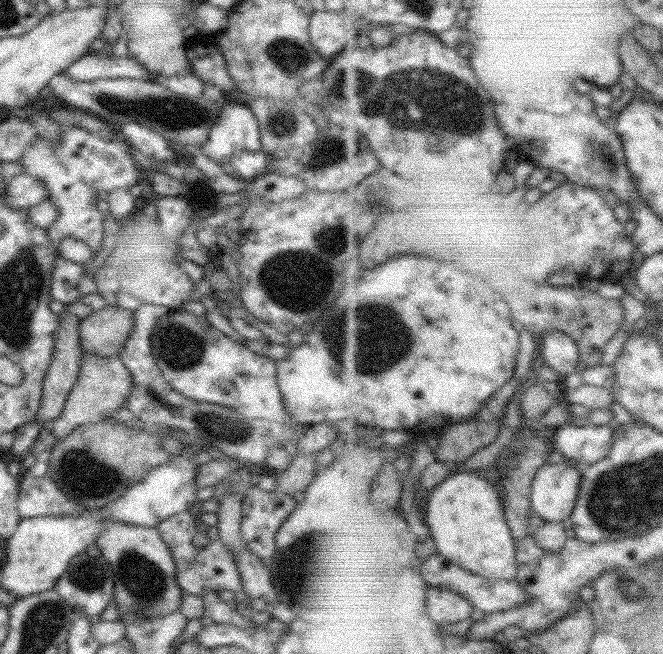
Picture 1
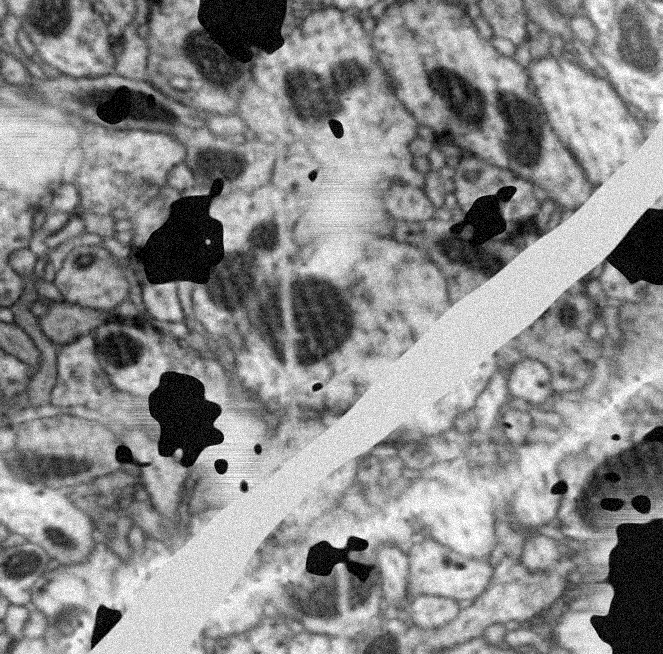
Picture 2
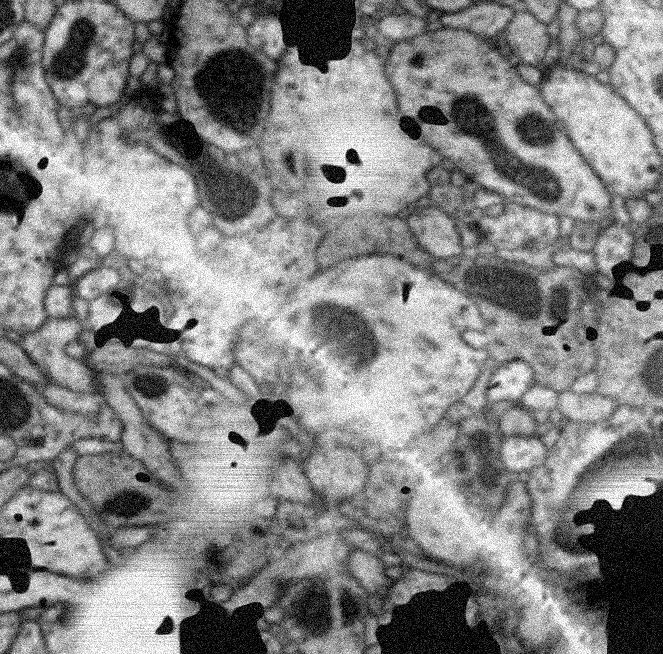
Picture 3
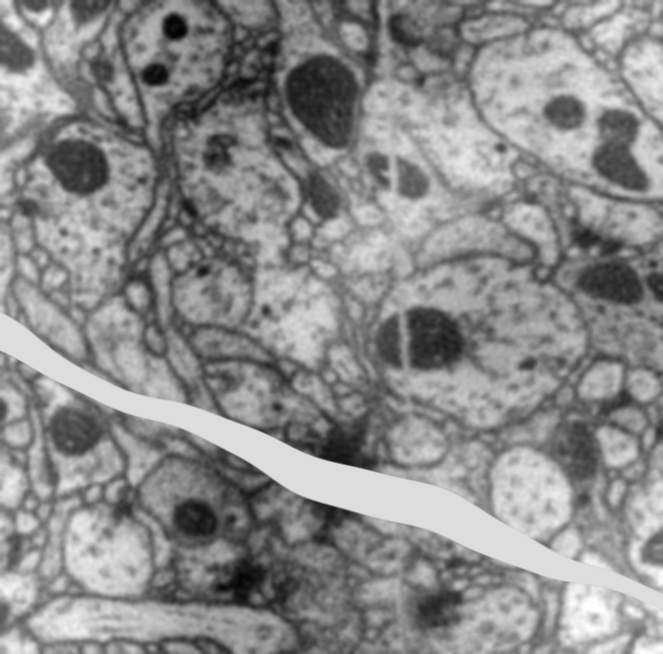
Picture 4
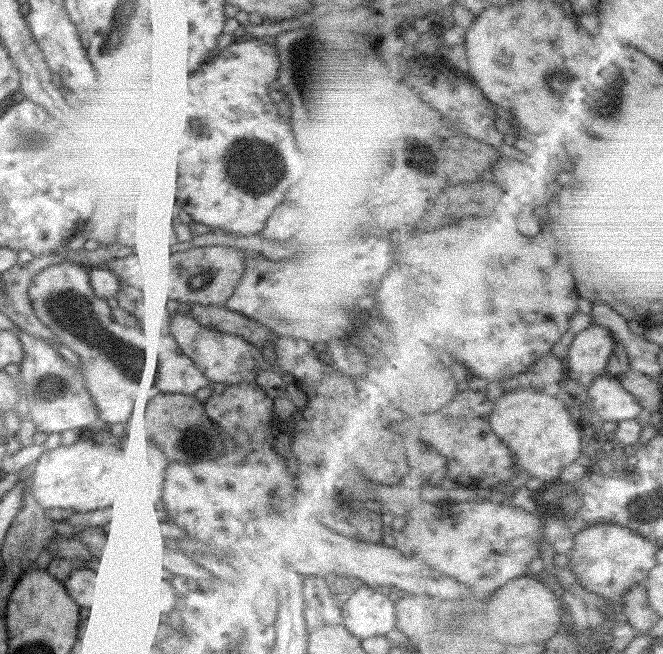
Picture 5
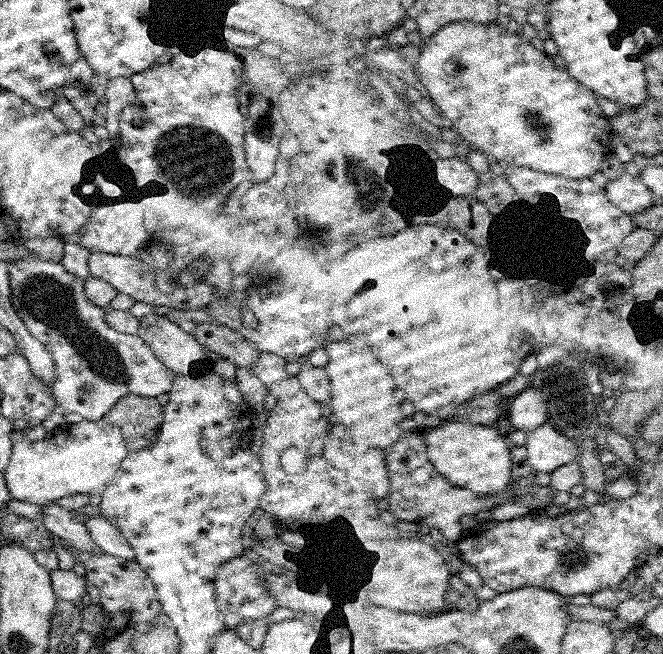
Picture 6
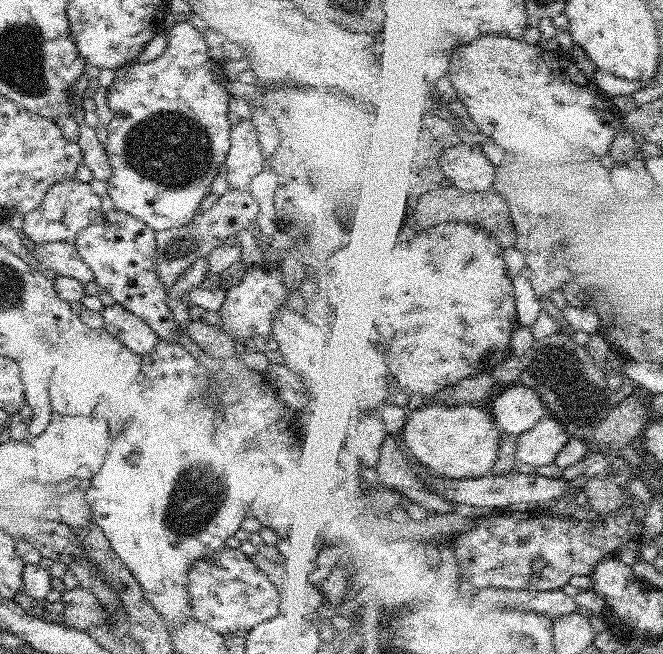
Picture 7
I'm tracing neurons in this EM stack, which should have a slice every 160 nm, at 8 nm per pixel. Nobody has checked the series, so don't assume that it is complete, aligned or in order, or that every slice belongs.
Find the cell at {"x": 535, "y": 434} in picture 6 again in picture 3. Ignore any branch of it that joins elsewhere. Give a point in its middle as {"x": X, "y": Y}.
{"x": 520, "y": 454}

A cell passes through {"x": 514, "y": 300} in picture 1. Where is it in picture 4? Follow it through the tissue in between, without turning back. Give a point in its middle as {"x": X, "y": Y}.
{"x": 643, "y": 309}

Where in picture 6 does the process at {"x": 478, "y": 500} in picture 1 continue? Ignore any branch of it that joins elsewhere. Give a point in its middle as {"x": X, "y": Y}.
{"x": 472, "y": 456}

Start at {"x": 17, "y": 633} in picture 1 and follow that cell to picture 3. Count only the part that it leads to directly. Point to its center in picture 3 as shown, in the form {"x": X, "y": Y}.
{"x": 29, "y": 653}

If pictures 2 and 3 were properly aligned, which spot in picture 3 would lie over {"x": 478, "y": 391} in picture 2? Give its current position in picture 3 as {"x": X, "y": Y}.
{"x": 466, "y": 384}

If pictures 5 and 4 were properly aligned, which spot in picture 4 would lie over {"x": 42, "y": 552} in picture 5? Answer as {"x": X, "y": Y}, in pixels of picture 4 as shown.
{"x": 71, "y": 621}

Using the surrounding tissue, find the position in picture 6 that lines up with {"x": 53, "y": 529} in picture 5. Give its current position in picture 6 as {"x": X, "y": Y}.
{"x": 39, "y": 526}

